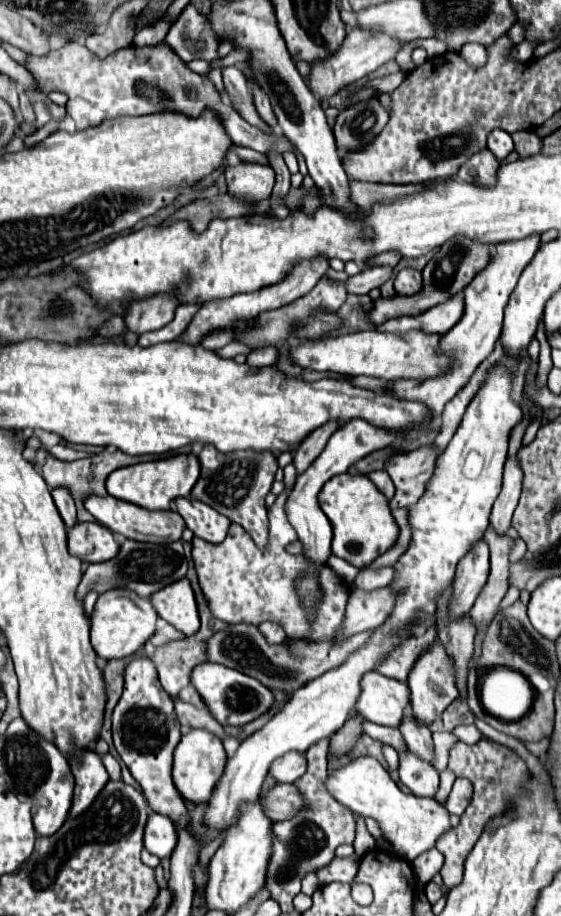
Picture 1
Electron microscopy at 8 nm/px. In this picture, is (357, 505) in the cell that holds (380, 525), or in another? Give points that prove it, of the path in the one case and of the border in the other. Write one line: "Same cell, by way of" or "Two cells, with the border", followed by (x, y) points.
Same cell, by way of (359, 517)

